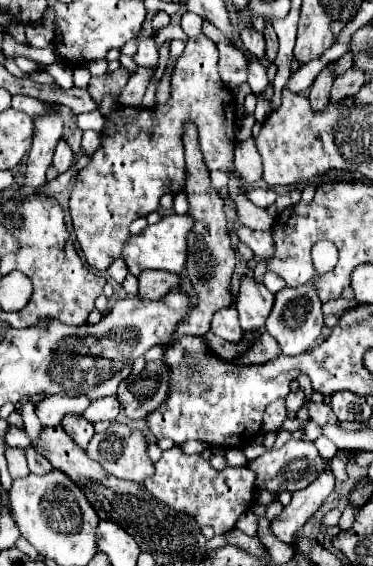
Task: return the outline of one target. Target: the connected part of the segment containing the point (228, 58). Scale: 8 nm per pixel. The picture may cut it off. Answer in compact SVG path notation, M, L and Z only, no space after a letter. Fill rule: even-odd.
M208 20L202 22L202 30L208 38L214 40L216 48L218 48L218 72L222 82L228 82L228 88L236 88L242 82L246 82L246 54L238 48L234 48L220 30L216 30L216 26Z

